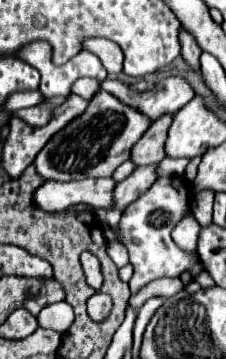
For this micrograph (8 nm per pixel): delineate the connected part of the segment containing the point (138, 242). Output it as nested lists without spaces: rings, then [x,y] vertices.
[[[157,178],[155,184],[139,196],[133,204],[129,204],[117,224],[117,228],[105,228],[103,236],[107,242],[115,240],[121,242],[129,250],[129,260],[135,268],[133,278],[129,280],[131,294],[137,294],[145,284],[151,280],[163,278],[163,276],[181,276],[185,270],[191,270],[193,276],[203,270],[203,264],[197,260],[197,256],[191,256],[183,252],[173,240],[171,230],[179,222],[179,218],[187,212],[187,202],[191,198],[191,190],[187,188],[183,178]]]

